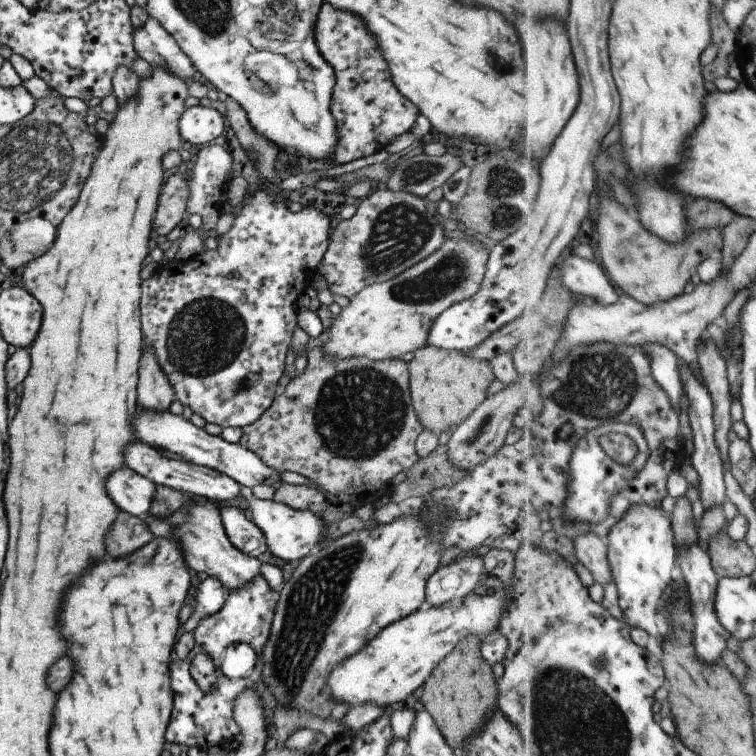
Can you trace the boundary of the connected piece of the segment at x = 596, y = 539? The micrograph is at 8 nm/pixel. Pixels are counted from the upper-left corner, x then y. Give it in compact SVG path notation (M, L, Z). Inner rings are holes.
M589 532L585 536L579 536L574 541L577 548L577 556L591 573L595 581L603 587L614 582L613 570L609 564L608 542L606 538Z

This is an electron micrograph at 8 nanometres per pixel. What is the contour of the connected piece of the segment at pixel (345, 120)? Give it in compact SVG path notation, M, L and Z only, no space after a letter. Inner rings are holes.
M323 2L313 24L313 38L317 52L335 75L329 106L337 130L337 148L329 156L335 166L383 150L392 138L409 131L418 110L399 94L389 76L387 62L377 50L377 42L367 36L361 20L347 12L337 12Z

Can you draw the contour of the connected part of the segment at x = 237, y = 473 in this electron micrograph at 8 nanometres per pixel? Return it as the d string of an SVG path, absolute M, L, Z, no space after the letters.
M136 406L131 426L133 426L135 438L139 442L148 444L153 448L157 448L157 450L173 452L179 458L183 458L185 462L220 472L225 476L229 476L231 480L235 480L237 484L249 488L257 486L257 484L265 484L265 486L276 488L281 483L280 474L277 474L271 468L267 468L253 452L249 452L238 442L228 443L219 435L207 434L204 428L195 427L181 414L171 414L169 410L153 412L153 410L143 410L143 408Z

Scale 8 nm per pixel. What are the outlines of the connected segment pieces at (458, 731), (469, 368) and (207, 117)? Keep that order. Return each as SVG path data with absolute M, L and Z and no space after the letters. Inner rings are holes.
M465 636L461 642L457 642L455 648L435 664L421 690L420 700L424 710L433 718L447 746L457 755L469 736L477 732L477 728L496 708L498 672L480 655L481 639L477 636Z
M425 344L412 353L413 357L406 363L411 404L421 427L435 434L465 420L485 398L487 387L494 380L487 360L477 360L461 351Z
M201 105L186 108L178 120L179 136L184 146L192 150L216 142L223 128L219 112Z

